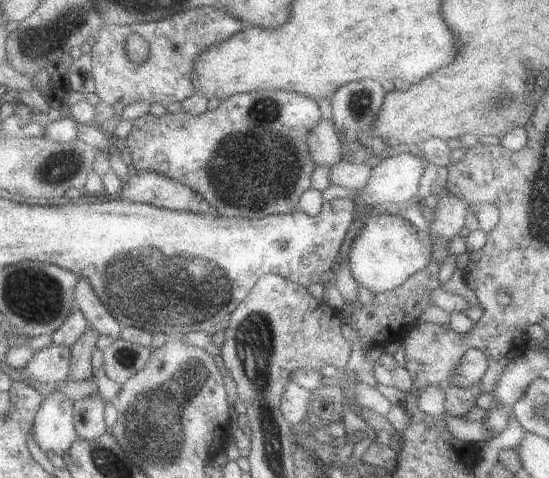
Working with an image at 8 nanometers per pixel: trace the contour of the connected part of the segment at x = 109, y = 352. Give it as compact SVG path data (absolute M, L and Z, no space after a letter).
M119 337L104 351L104 372L123 386L132 376L148 366L153 357L151 348L133 344Z

